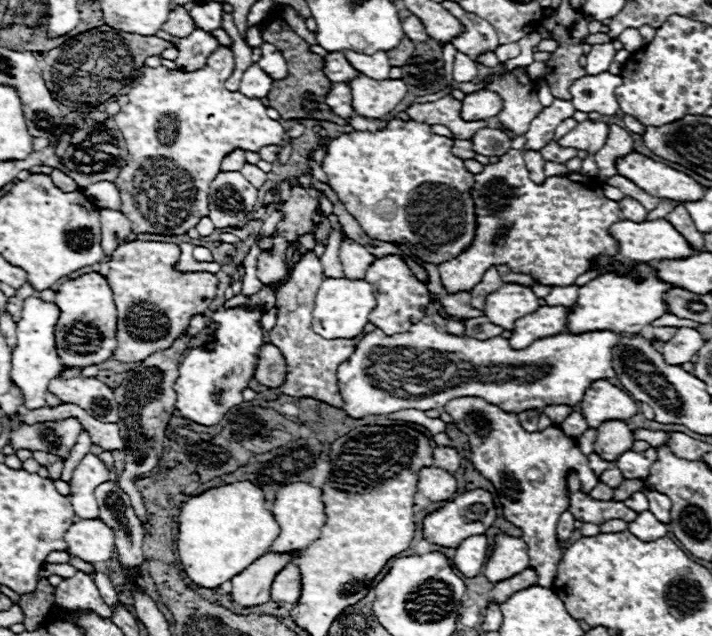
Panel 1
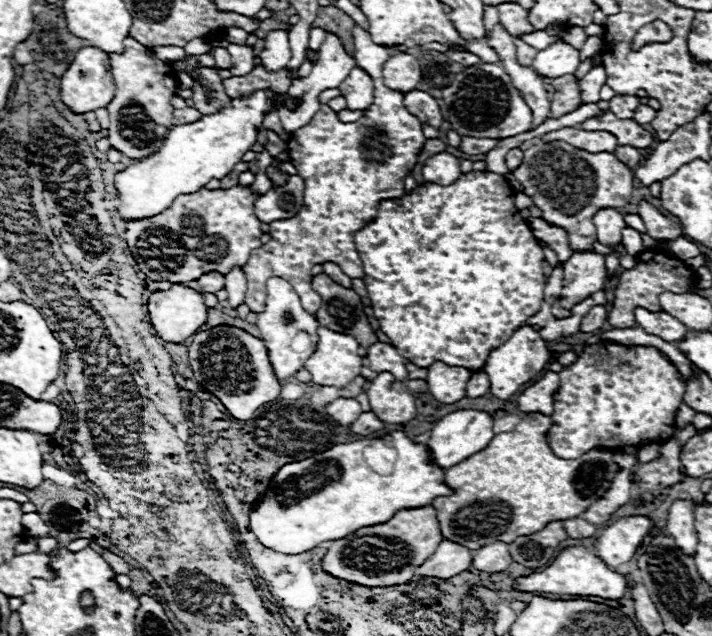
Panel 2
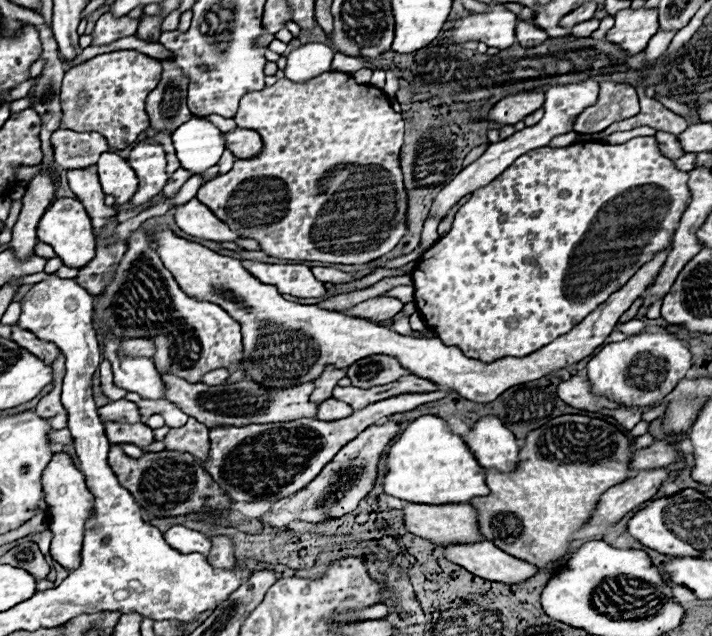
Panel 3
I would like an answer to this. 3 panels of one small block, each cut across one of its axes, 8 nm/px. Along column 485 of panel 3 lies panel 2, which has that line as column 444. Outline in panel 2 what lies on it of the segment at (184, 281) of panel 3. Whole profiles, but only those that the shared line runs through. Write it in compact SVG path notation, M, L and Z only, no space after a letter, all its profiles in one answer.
M434 362L428 366L428 392L440 402L456 402L466 396L466 382L470 380L472 370L462 366L448 366L444 362Z

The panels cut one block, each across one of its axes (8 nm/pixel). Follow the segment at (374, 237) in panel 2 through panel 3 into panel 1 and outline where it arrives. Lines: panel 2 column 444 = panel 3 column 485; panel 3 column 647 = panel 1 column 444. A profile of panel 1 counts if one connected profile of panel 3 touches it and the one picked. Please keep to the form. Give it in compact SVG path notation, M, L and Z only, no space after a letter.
M392 120L380 132L354 130L330 140L322 170L344 208L358 220L372 240L404 244L422 262L438 266L468 250L476 238L476 212L470 194L474 176L466 170L464 160L452 154L452 146L452 138L432 134L428 124Z

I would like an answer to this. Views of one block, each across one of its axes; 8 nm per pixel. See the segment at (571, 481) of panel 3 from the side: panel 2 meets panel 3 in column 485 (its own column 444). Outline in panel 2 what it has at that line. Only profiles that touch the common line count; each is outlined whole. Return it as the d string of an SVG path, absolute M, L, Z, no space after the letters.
M528 414L514 430L496 434L488 448L446 470L446 484L456 492L452 496L440 496L432 502L438 512L442 536L446 540L464 544L472 550L482 548L484 544L492 544L492 540L504 540L506 544L510 544L518 536L530 536L540 532L548 522L580 516L588 510L592 502L604 496L618 472L614 454L606 448L594 448L590 454L584 454L578 460L560 460L546 440L550 426L550 418L542 414Z

